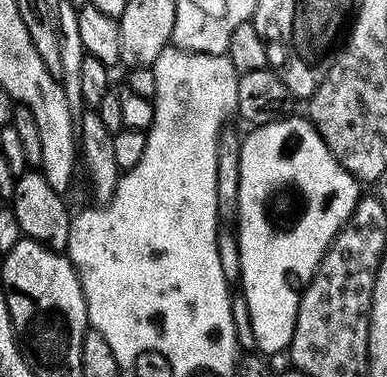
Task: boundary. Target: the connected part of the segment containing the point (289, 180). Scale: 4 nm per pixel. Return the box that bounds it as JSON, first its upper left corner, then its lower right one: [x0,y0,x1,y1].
[239,117,361,356]

